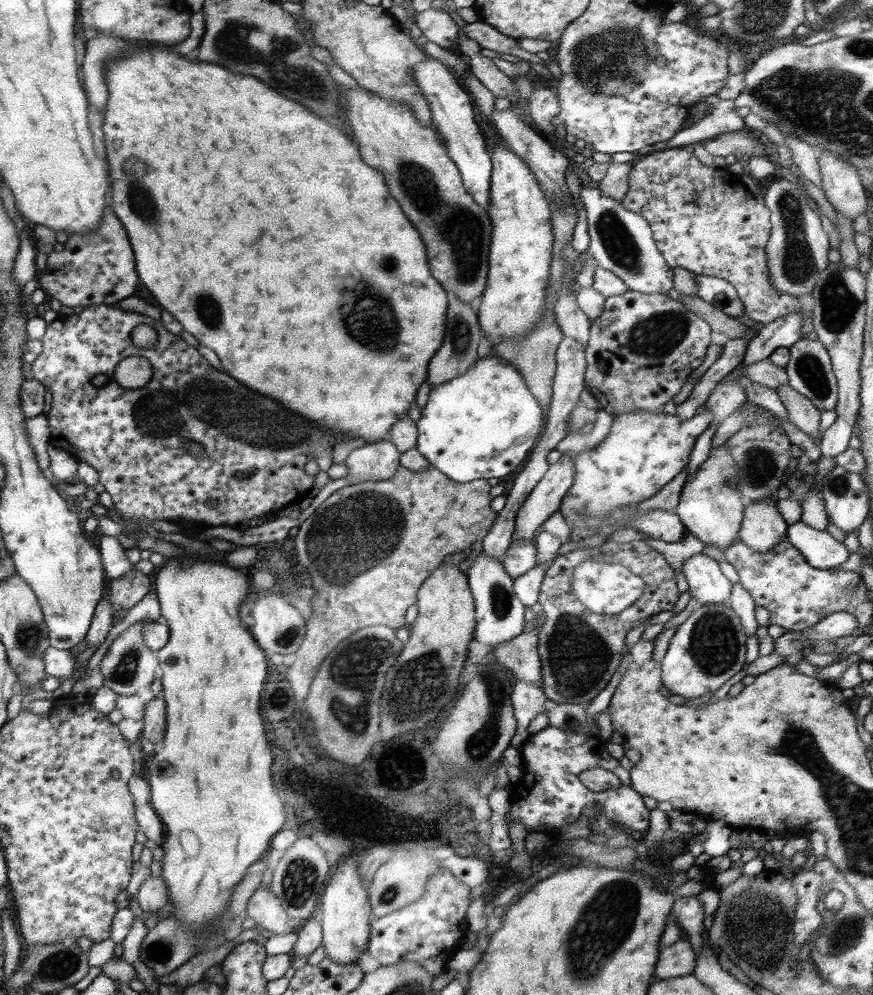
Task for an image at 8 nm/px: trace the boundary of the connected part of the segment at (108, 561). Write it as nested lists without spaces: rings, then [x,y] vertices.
[[[101,535],[98,548],[101,561],[110,579],[117,579],[134,569],[133,564],[126,558],[125,548],[120,541],[112,536]]]

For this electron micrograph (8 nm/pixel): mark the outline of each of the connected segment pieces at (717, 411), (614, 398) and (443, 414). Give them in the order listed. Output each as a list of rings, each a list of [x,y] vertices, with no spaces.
[[[726,381],[723,384],[719,382],[705,403],[705,406],[710,409],[710,413],[714,415],[714,420],[709,426],[719,426],[734,413],[734,410],[740,409],[746,402],[748,402],[747,394],[738,381]]]
[[[629,290],[605,298],[602,314],[591,319],[585,348],[585,389],[597,400],[599,409],[609,415],[640,410],[660,414],[670,400],[682,394],[685,380],[702,364],[710,344],[711,331],[708,322],[664,294],[642,294]]]
[[[496,355],[479,358],[462,376],[431,388],[428,403],[416,422],[418,435],[415,448],[434,469],[456,482],[499,479],[513,473],[531,454],[538,436],[545,429],[544,413],[542,403],[532,395],[516,367]]]

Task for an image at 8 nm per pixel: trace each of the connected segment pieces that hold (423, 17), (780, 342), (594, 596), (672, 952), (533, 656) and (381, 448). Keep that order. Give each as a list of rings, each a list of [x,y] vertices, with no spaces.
[[[432,8],[414,15],[415,22],[422,31],[422,40],[447,49],[458,44],[459,27],[450,15]]]
[[[801,310],[781,316],[770,324],[764,324],[758,335],[749,340],[743,363],[745,365],[754,364],[759,360],[769,358],[772,351],[781,346],[790,348],[804,336],[801,331],[802,327],[803,314],[801,314]]]
[[[586,559],[575,566],[571,576],[571,592],[577,599],[596,614],[618,614],[632,606],[644,592],[643,578],[632,574],[628,567],[618,563],[600,562],[598,559]]]
[[[683,936],[672,946],[660,947],[658,962],[655,966],[656,979],[674,978],[693,974],[696,962],[687,937]]]
[[[528,628],[513,639],[497,644],[491,652],[495,656],[494,662],[512,674],[514,680],[525,680],[542,688],[542,666],[537,649],[539,641],[537,633],[536,630]]]
[[[388,439],[370,442],[361,448],[352,450],[343,463],[348,468],[345,477],[350,484],[392,480],[400,467],[401,453]]]

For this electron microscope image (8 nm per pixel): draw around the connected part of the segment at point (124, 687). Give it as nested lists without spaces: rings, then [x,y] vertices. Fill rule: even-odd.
[[[143,622],[131,624],[114,641],[100,662],[100,671],[104,675],[103,684],[116,694],[132,696],[148,688],[156,678],[159,662],[156,652],[150,650],[143,639]]]

